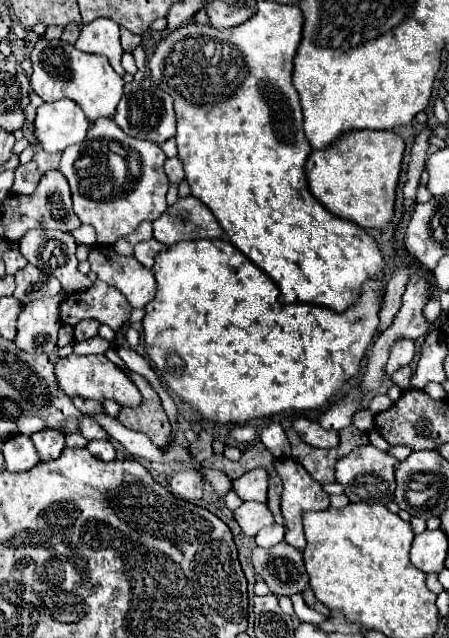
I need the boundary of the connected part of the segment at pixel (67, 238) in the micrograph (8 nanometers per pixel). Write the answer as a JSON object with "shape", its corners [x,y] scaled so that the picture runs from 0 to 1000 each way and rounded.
{"shape":[[[62,361],[45,376],[45,395],[94,426],[120,429],[151,461],[183,458],[192,455],[187,448],[205,442],[192,429],[174,426],[174,408],[165,401],[169,376],[156,364]]]}

